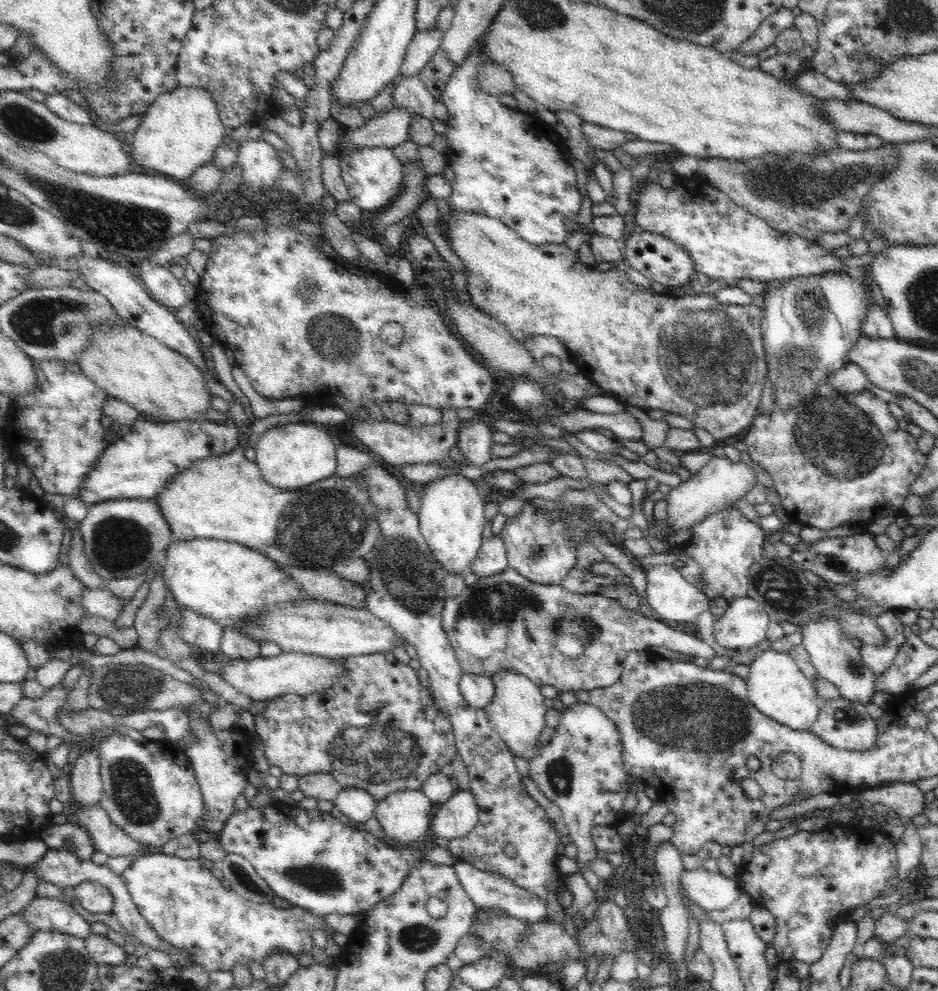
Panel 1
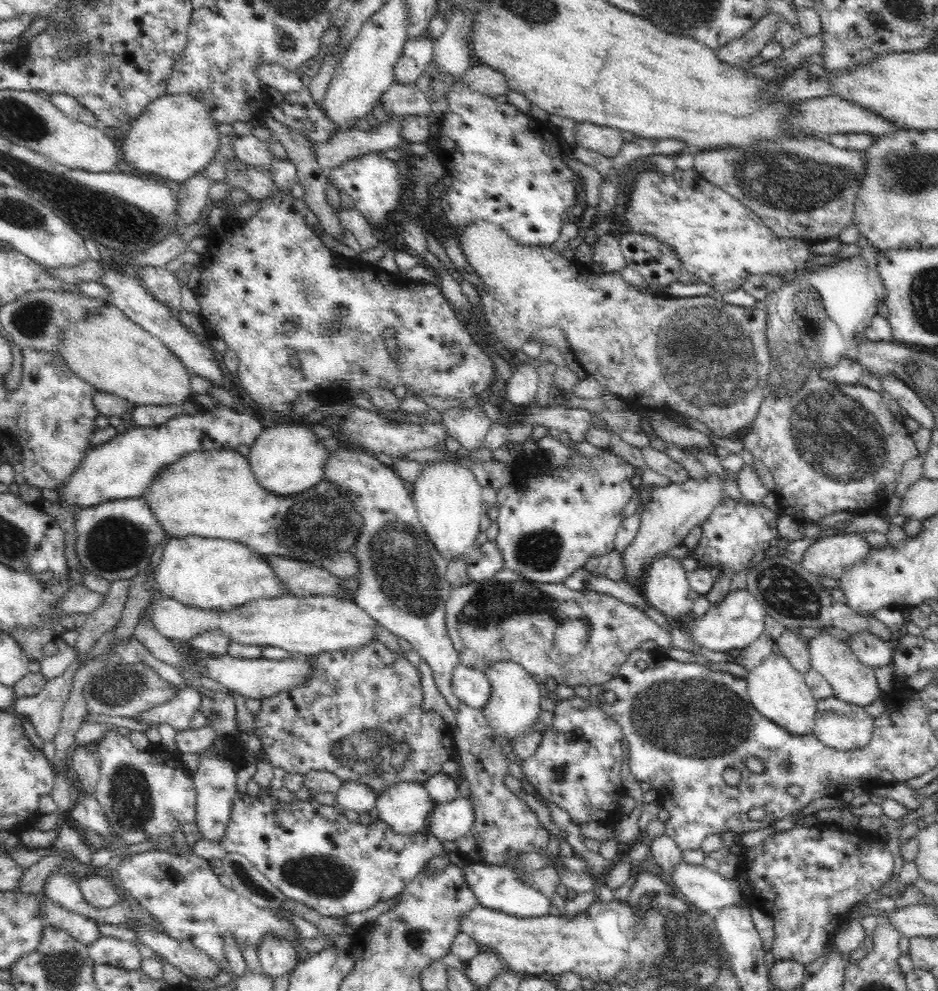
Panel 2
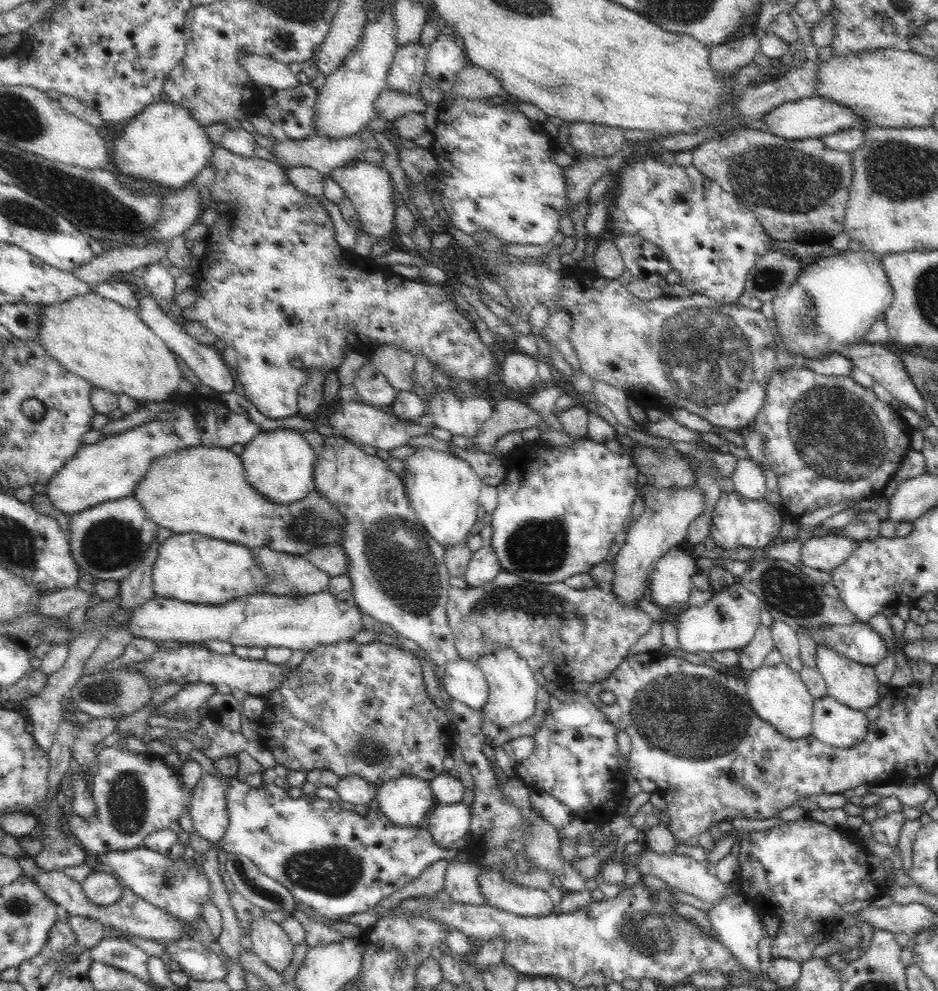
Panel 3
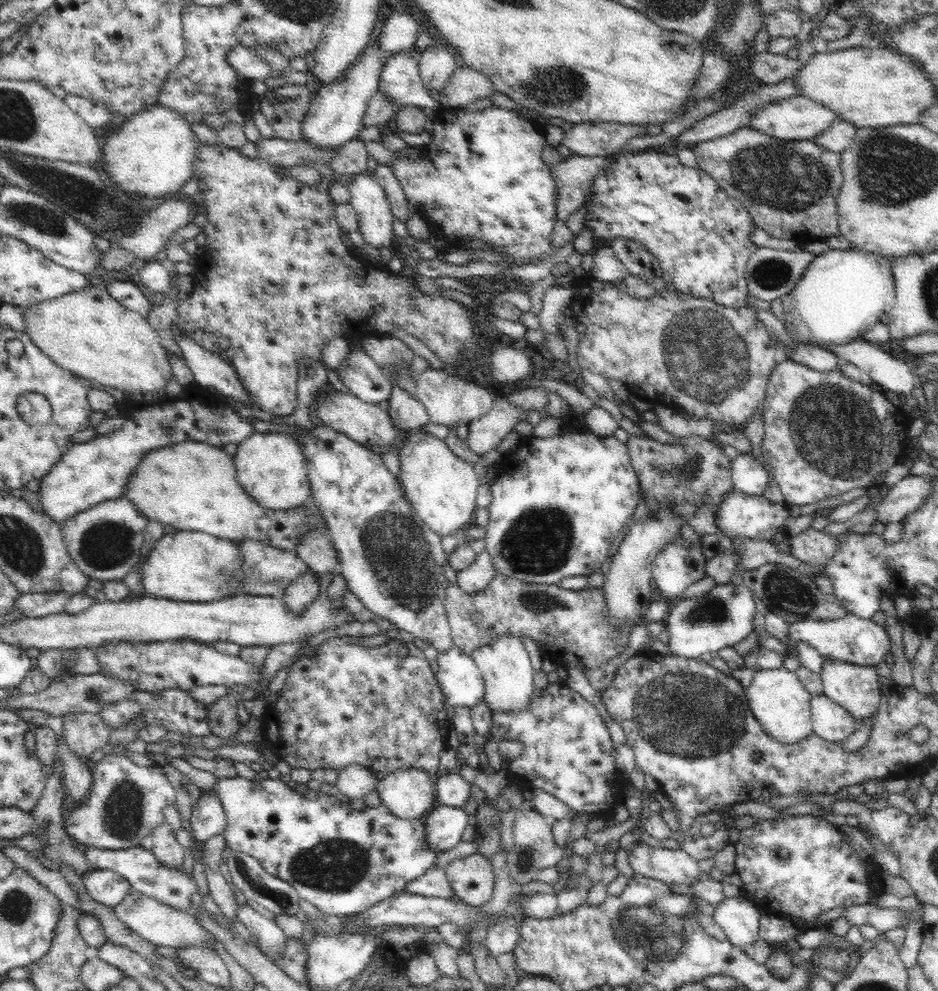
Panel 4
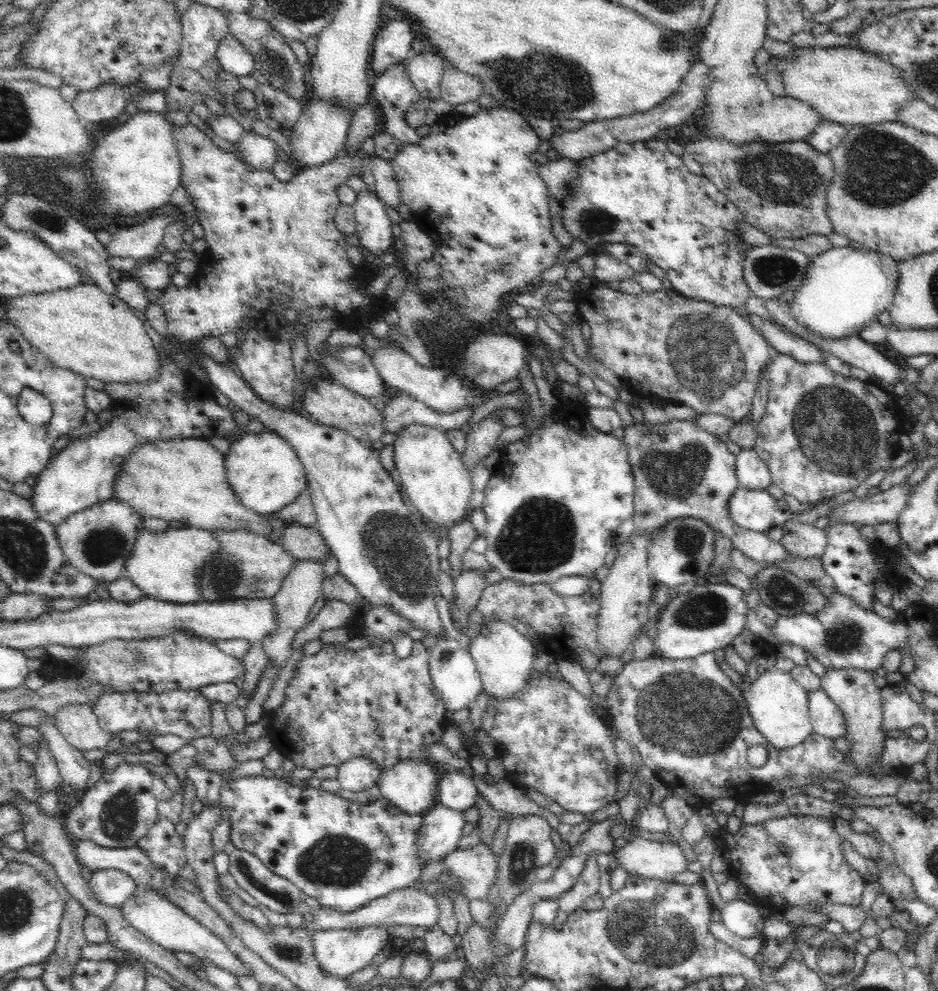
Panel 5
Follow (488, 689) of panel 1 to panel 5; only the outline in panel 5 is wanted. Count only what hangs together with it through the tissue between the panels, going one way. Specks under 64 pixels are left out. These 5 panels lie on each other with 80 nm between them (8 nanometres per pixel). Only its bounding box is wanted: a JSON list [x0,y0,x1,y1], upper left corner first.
[429,639,483,715]

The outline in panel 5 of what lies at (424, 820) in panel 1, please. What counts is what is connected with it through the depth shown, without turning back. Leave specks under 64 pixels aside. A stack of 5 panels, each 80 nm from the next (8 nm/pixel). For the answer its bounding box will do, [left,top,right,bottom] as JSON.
[377,761,438,815]

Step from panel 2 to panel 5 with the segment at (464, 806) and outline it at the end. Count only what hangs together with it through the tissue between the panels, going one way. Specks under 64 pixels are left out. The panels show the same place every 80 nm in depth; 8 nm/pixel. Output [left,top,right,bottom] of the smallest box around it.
[415,803,466,864]

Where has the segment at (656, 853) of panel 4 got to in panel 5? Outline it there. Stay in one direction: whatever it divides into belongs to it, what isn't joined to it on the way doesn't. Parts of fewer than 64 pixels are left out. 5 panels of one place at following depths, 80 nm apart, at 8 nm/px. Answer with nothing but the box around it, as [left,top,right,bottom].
[613,836,689,881]

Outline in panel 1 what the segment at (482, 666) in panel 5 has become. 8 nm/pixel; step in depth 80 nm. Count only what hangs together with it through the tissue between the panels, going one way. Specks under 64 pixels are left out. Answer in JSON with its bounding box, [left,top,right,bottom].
[483,672,548,761]

